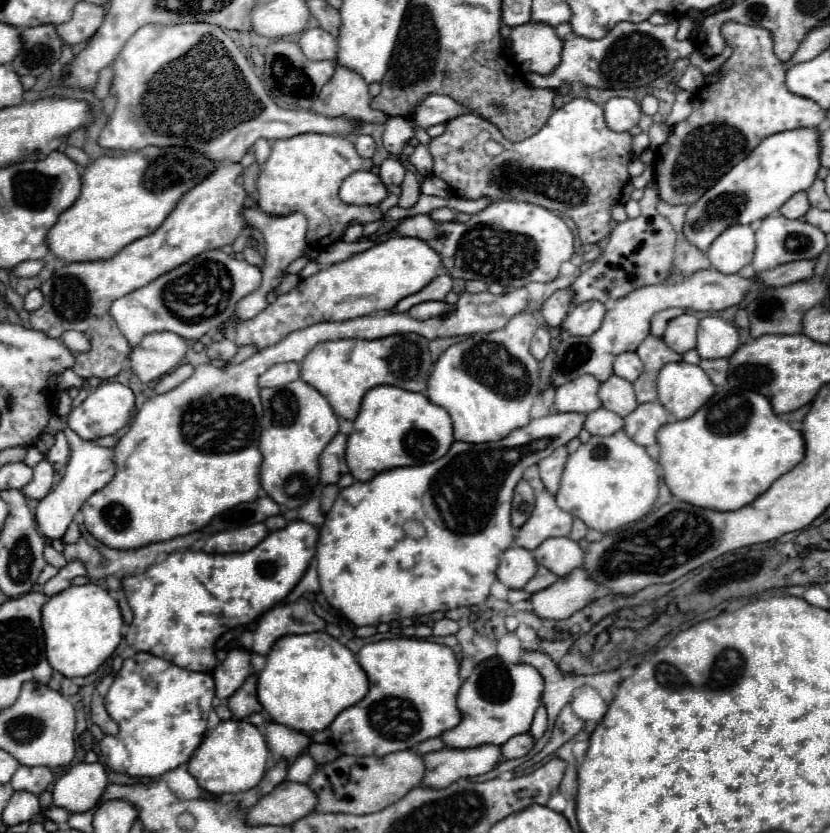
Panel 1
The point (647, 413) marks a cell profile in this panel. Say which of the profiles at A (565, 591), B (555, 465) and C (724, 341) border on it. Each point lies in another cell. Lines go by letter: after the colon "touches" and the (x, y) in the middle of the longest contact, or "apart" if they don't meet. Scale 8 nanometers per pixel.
A: apart
B: apart
C: apart

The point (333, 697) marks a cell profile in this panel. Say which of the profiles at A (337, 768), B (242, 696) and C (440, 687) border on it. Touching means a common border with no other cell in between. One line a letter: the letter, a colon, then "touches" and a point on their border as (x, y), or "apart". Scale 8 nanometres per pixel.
A: apart
B: touches (257, 695)
C: touches (366, 692)

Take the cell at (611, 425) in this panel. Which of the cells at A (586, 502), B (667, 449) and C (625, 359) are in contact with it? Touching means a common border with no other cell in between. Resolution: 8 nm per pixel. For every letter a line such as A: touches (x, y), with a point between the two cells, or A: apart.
A: touches (607, 435)
B: apart
C: apart

